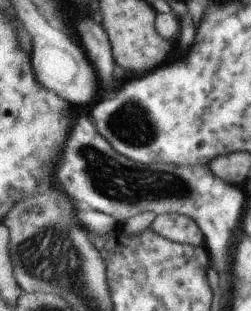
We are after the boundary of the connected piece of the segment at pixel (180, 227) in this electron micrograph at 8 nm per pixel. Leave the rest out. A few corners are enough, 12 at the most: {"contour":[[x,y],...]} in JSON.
{"contour":[[184,214],[155,215],[149,228],[171,242],[203,242]]}

